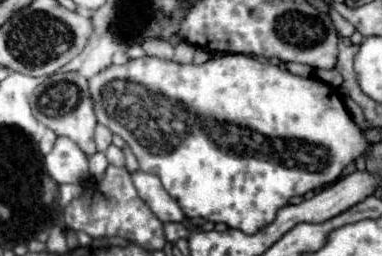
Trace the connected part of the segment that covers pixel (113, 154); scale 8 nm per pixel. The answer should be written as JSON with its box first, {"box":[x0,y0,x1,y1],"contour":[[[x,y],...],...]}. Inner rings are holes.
{"box":[106,145,124,167],"contour":[[[110,145],[106,149],[106,157],[108,157],[108,163],[114,165],[114,167],[124,167],[124,153],[122,149],[118,149],[116,145]]]}

